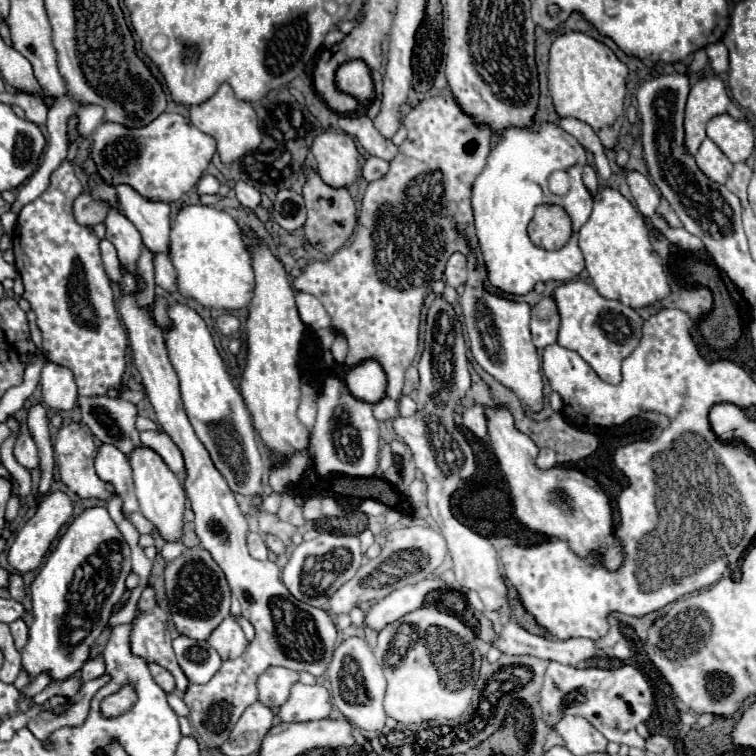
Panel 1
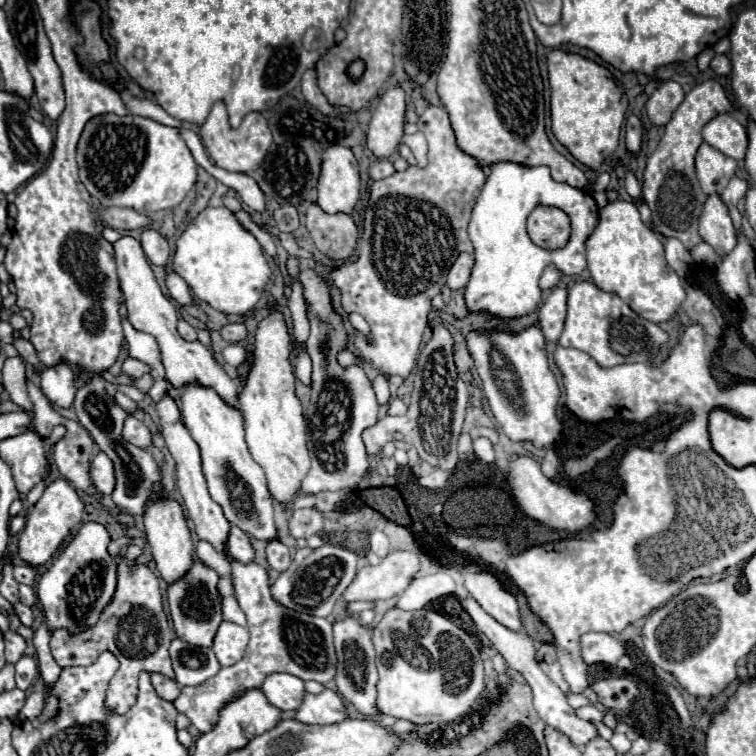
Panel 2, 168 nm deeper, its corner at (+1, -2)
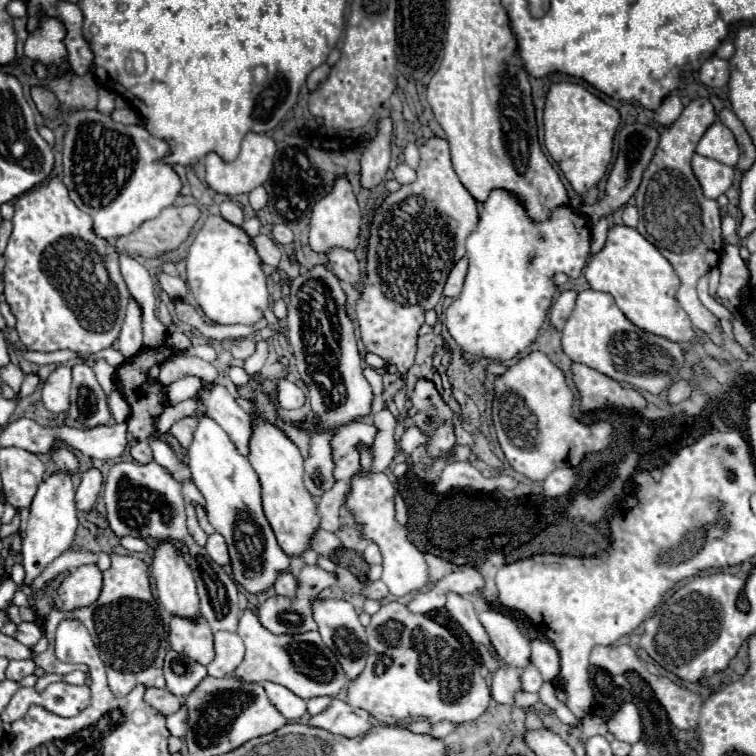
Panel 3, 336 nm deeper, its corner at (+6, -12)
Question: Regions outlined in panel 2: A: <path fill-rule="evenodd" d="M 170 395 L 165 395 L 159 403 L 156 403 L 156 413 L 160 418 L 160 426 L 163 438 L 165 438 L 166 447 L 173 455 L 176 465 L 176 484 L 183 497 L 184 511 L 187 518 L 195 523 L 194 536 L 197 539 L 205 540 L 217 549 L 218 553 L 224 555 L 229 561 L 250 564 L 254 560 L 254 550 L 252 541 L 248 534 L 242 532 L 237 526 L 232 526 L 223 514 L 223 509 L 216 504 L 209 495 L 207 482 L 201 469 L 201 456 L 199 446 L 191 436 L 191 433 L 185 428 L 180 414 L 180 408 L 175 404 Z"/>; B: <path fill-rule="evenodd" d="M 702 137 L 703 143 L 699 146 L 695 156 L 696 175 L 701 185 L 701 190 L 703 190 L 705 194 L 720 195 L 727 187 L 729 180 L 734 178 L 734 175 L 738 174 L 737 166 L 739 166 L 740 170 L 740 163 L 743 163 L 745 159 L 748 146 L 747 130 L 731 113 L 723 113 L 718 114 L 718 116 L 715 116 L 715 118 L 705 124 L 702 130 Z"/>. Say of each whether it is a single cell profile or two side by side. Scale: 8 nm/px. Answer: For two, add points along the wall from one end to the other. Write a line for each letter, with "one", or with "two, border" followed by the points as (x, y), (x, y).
A: two, border (231, 526), (228, 528), (227, 540), (224, 543), (225, 555)
B: two, border (703, 141), (722, 152), (740, 162)

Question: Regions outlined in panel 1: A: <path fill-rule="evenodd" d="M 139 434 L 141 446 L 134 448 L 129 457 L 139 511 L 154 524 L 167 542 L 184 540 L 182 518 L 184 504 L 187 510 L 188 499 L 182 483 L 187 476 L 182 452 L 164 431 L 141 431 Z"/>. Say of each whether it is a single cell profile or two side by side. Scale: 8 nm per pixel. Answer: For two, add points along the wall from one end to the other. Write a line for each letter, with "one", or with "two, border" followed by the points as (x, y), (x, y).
A: two, border (141, 445), (154, 450), (166, 466), (182, 478)

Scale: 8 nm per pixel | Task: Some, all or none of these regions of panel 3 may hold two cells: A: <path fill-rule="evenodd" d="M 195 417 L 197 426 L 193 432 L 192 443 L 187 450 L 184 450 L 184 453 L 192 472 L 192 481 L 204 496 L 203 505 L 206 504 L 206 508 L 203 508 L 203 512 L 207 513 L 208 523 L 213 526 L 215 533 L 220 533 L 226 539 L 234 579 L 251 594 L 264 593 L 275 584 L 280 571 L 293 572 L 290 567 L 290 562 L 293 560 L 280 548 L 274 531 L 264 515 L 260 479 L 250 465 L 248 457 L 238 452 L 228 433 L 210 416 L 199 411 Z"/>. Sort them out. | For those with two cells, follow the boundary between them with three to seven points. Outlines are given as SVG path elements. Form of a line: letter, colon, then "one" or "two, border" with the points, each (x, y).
A: one

